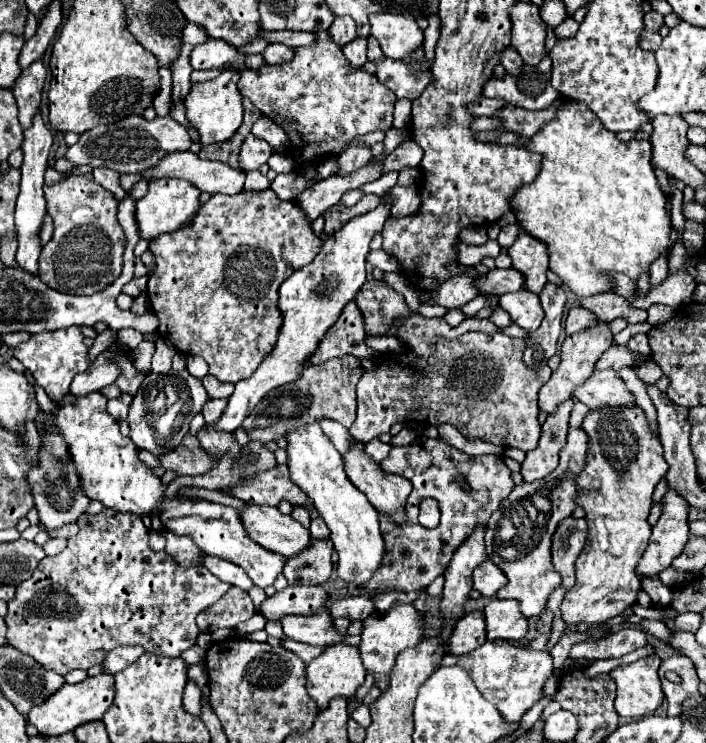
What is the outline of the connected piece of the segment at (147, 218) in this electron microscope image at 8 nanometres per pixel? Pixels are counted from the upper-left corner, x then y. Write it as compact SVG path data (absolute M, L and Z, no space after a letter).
M152 178L148 180L148 194L136 202L136 224L140 238L154 240L164 232L178 230L196 210L198 210L200 192L192 188L186 180L180 178Z

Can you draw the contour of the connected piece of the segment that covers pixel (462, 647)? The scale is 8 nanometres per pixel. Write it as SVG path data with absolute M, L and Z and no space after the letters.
M472 612L464 618L460 618L450 634L448 640L448 652L454 656L470 654L478 646L486 642L486 632L484 632L484 614L482 612Z

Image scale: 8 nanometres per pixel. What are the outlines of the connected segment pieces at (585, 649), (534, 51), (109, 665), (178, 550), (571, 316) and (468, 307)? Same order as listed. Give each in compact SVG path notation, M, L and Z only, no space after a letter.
M624 628L612 632L604 640L586 640L572 646L572 658L586 658L586 660L598 660L598 658L618 658L628 652L634 652L636 648L646 646L646 634L640 628Z
M516 2L510 8L512 22L512 42L510 46L518 50L522 60L536 66L546 54L546 24L540 18L540 10L532 2Z
M120 646L120 648L114 648L106 654L104 662L100 664L100 668L106 672L106 674L116 674L120 670L124 670L126 666L130 666L136 658L140 658L144 654L144 648L136 648L136 646Z
M160 530L166 538L166 552L174 556L180 566L196 566L196 556L204 556L188 536L168 536L168 532Z
M576 306L576 308L570 308L568 312L568 318L566 318L566 334L574 334L578 330L584 330L584 328L592 328L594 324L598 322L598 318L582 308L582 306Z
M478 296L474 300L468 302L460 309L464 312L466 318L475 317L478 311L483 307L498 306L498 296Z

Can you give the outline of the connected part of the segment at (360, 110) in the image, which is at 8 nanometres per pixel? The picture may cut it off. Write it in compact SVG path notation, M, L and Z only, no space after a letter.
M328 30L316 32L316 44L312 46L298 46L294 48L294 58L278 64L278 66L260 66L256 70L240 72L238 88L244 98L250 98L256 108L272 122L284 128L290 144L288 154L294 160L294 168L298 172L320 164L326 156L336 156L344 150L344 146L354 140L356 136L376 132L376 130L390 130L392 128L392 112L396 96L388 92L380 80L364 68L352 68L346 58L334 58L334 48L340 48L332 42Z

